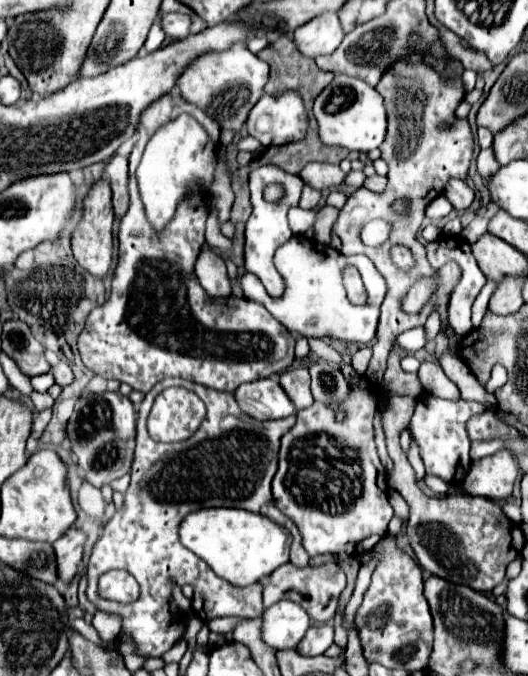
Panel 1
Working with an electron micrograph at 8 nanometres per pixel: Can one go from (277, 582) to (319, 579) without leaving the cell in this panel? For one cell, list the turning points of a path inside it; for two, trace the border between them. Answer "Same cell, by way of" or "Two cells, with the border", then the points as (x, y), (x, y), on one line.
Same cell, by way of (298, 574)

